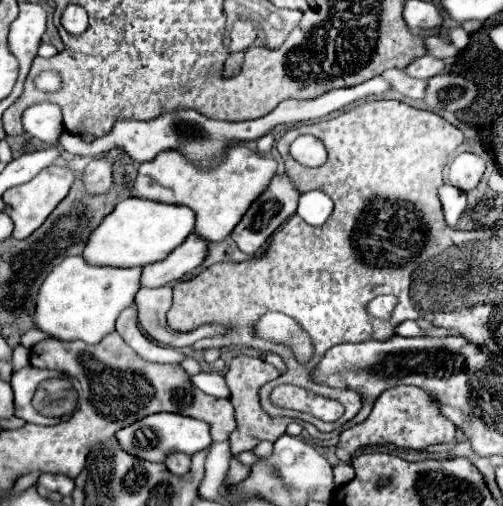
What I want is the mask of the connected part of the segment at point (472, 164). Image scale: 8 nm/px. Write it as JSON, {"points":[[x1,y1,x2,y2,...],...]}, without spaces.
{"points":[[459,154,447,170,449,182,461,190,473,190,485,172,485,162,477,154]]}

